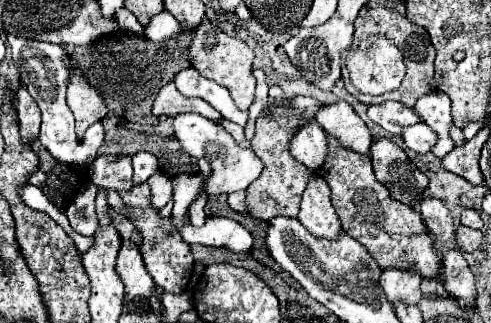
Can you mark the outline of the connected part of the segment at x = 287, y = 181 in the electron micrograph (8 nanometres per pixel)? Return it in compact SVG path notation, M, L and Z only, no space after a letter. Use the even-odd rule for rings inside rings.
M300 96L300 98L290 100L288 104L276 106L276 110L270 116L260 116L256 120L256 134L250 140L250 148L262 160L264 170L258 176L258 180L254 180L246 190L246 208L250 216L268 220L274 216L296 216L298 214L302 192L312 174L304 164L296 162L288 154L288 138L292 138L292 134L296 132L296 126L312 120L320 106L322 106L320 102Z

